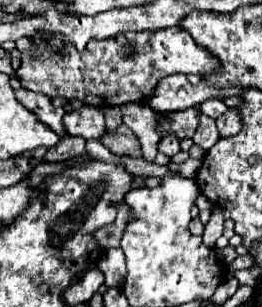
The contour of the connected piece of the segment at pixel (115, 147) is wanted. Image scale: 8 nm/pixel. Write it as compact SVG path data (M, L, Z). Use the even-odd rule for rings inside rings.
M124 124L116 130L116 134L108 132L106 136L102 136L102 144L106 148L110 148L114 154L122 154L122 156L130 156L130 158L142 158L142 146L140 146L138 138Z

